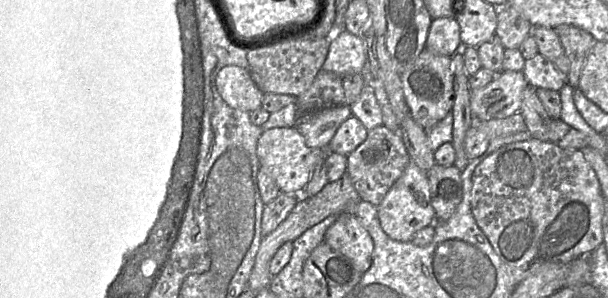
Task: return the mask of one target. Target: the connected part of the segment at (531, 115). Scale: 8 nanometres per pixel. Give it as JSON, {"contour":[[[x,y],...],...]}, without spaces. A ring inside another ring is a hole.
{"contour":[[[528,85],[524,90],[520,113],[524,118],[530,136],[541,141],[548,141],[548,126],[552,118],[538,99],[536,89]]]}

